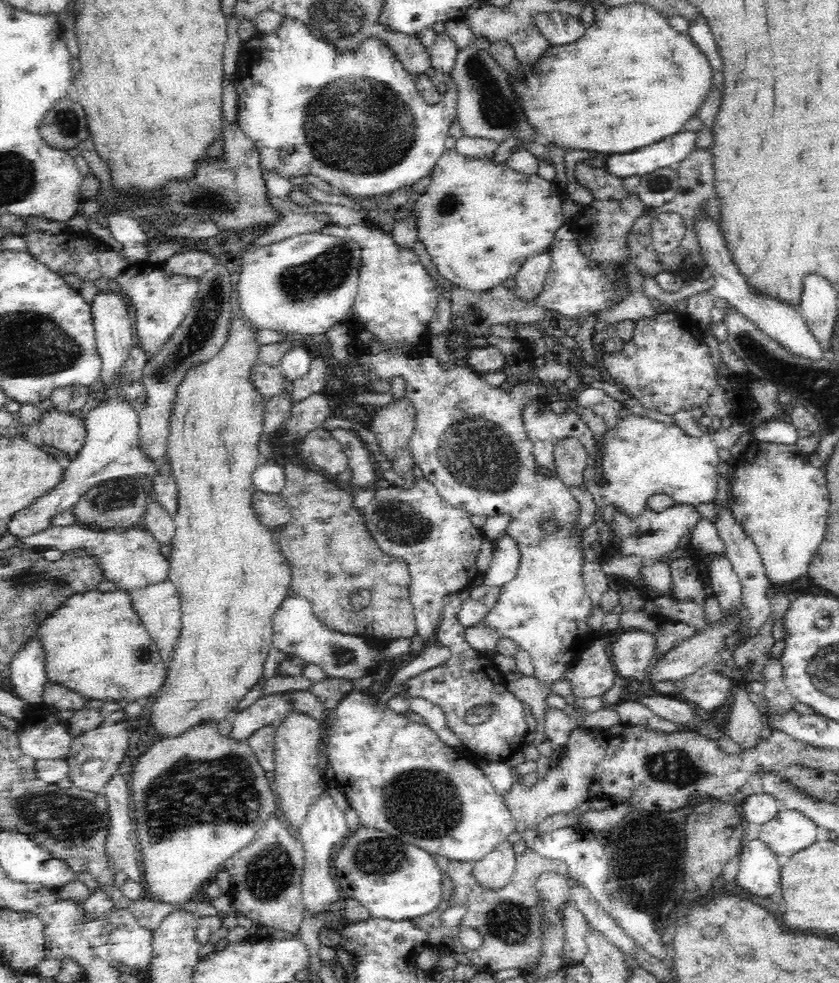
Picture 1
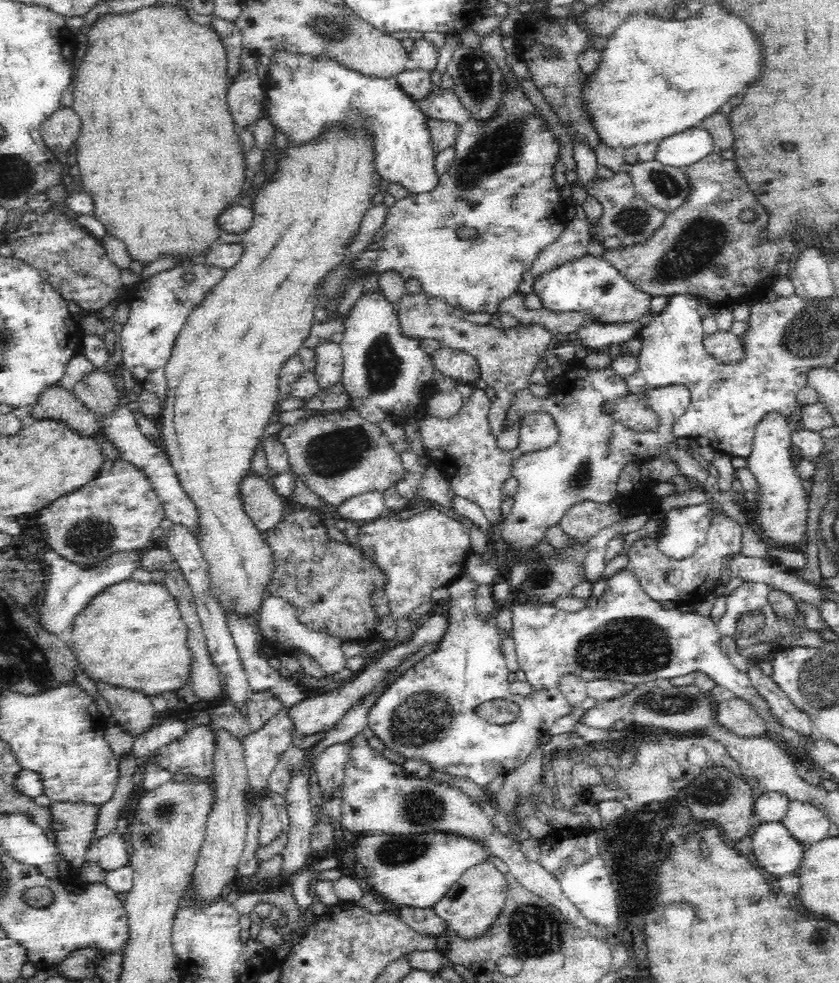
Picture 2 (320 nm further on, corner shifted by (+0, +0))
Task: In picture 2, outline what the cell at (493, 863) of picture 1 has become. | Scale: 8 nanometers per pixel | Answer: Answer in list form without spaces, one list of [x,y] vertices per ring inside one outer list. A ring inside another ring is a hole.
[[[488,859],[467,868],[461,877],[450,887],[444,898],[432,908],[438,916],[446,920],[446,928],[459,937],[472,938],[480,936],[496,920],[506,902],[509,882]]]

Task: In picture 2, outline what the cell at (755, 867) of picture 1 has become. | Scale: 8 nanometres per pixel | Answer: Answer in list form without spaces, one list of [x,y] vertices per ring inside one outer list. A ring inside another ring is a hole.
[[[781,822],[760,824],[752,834],[752,850],[758,866],[776,878],[797,870],[804,848]]]

